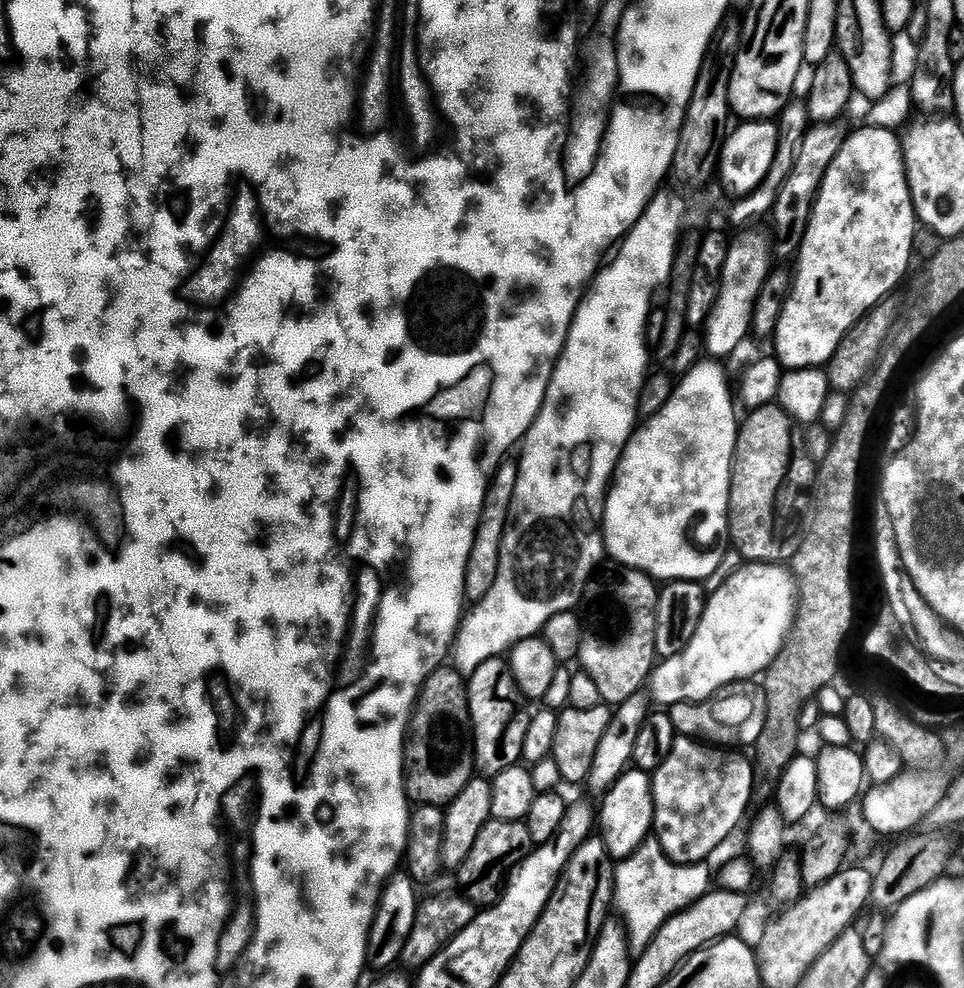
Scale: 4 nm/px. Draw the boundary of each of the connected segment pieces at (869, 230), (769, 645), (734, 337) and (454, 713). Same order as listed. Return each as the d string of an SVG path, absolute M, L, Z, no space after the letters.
M869 126L869 128L860 128L851 133L845 140L842 150L834 158L834 162L828 167L828 172L824 176L824 181L817 192L812 206L812 217L808 220L808 228L804 232L804 238L800 242L798 257L800 256L800 265L794 268L794 279L792 281L792 290L787 300L784 301L784 309L780 315L780 320L776 323L774 341L776 340L775 355L785 369L794 368L820 368L827 365L838 350L838 346L843 342L843 338L876 305L885 297L891 297L896 292L895 288L904 280L904 275L908 272L908 267L912 264L912 247L916 244L916 228L918 229L918 217L916 208L912 204L912 192L908 189L908 171L904 168L904 149L902 147L901 137L891 128L878 128Z
M745 563L724 585L708 596L702 622L686 650L674 658L657 663L650 676L650 696L657 705L671 706L708 700L728 684L748 682L775 664L785 651L786 641L793 629L798 613L798 581L783 563Z
M732 240L729 243L726 266L723 267L723 274L718 283L718 298L704 326L705 351L714 355L711 357L723 360L722 358L734 353L746 336L749 336L753 310L756 309L757 298L771 270L772 256L764 256L760 248L756 248L756 252L744 252L744 240Z
M454 666L435 668L420 687L410 717L404 750L404 791L413 805L447 806L474 779L476 754L472 715L468 709L468 680Z

